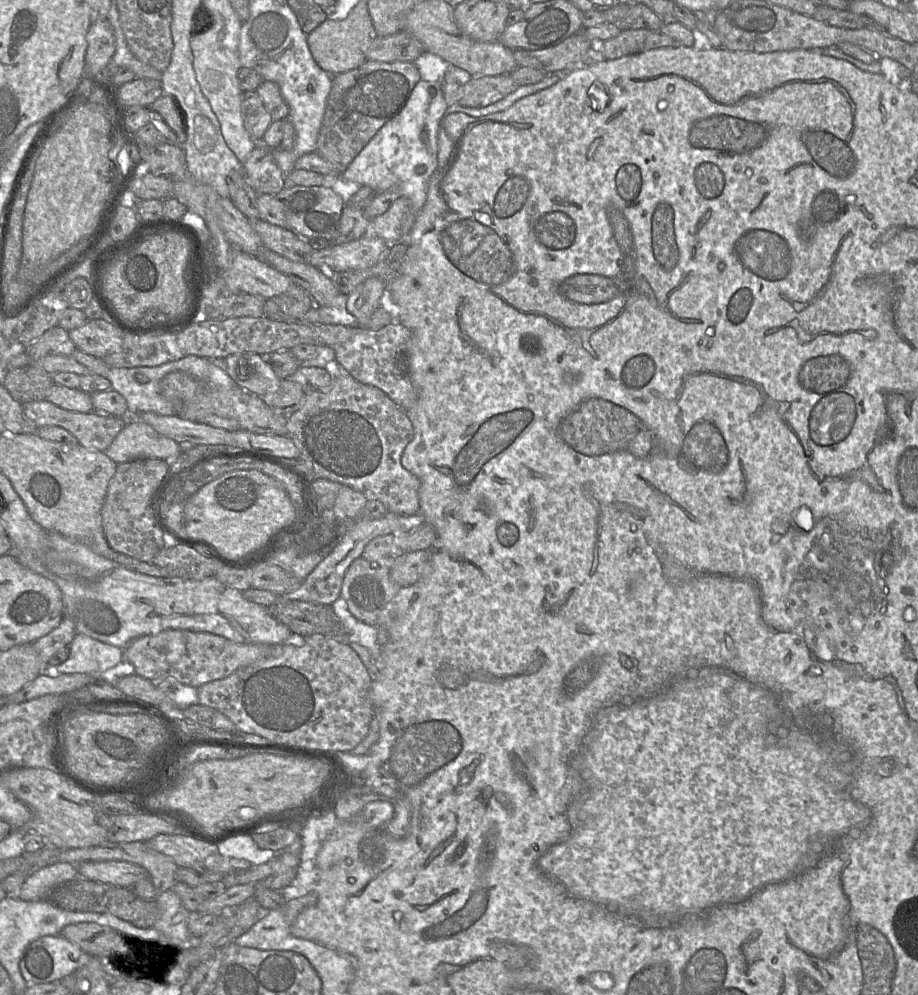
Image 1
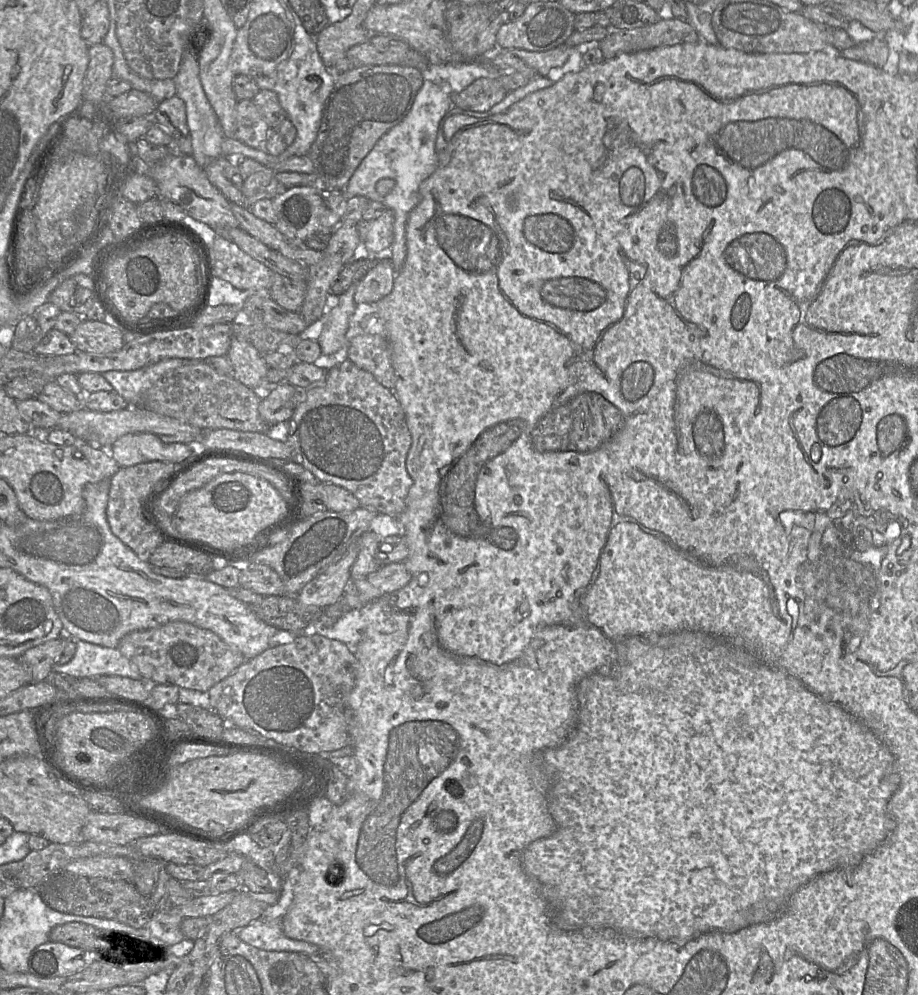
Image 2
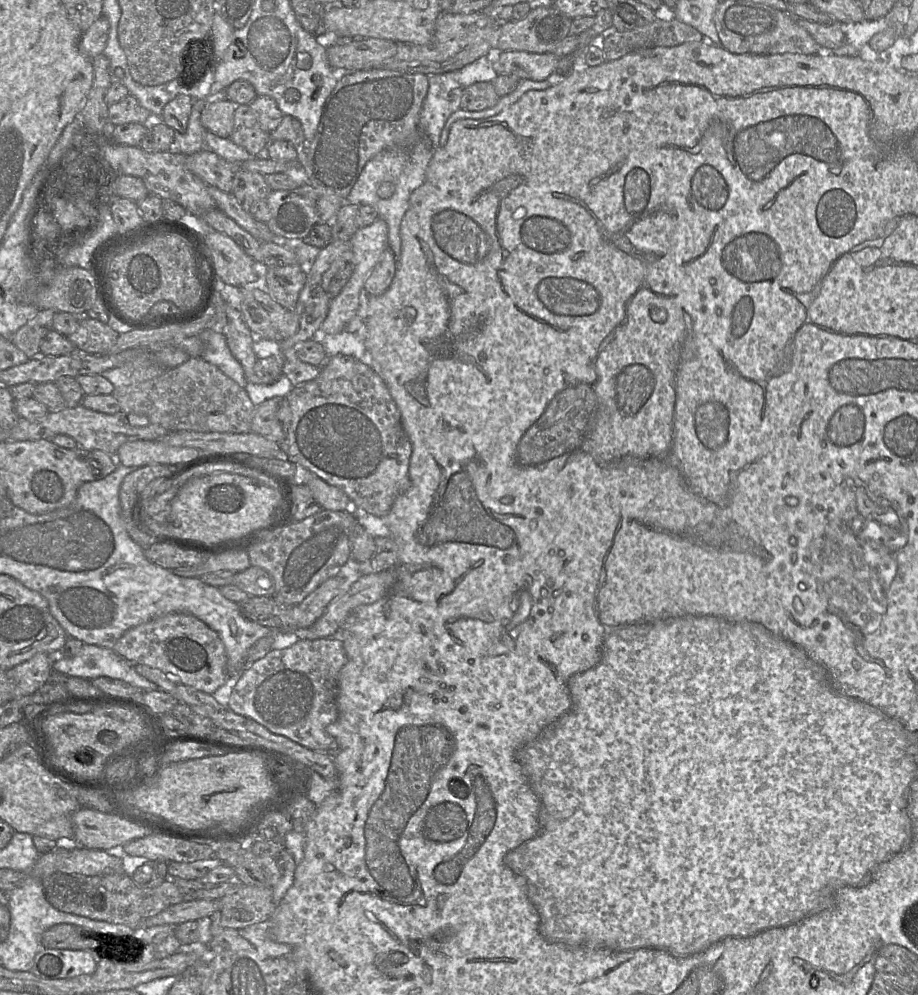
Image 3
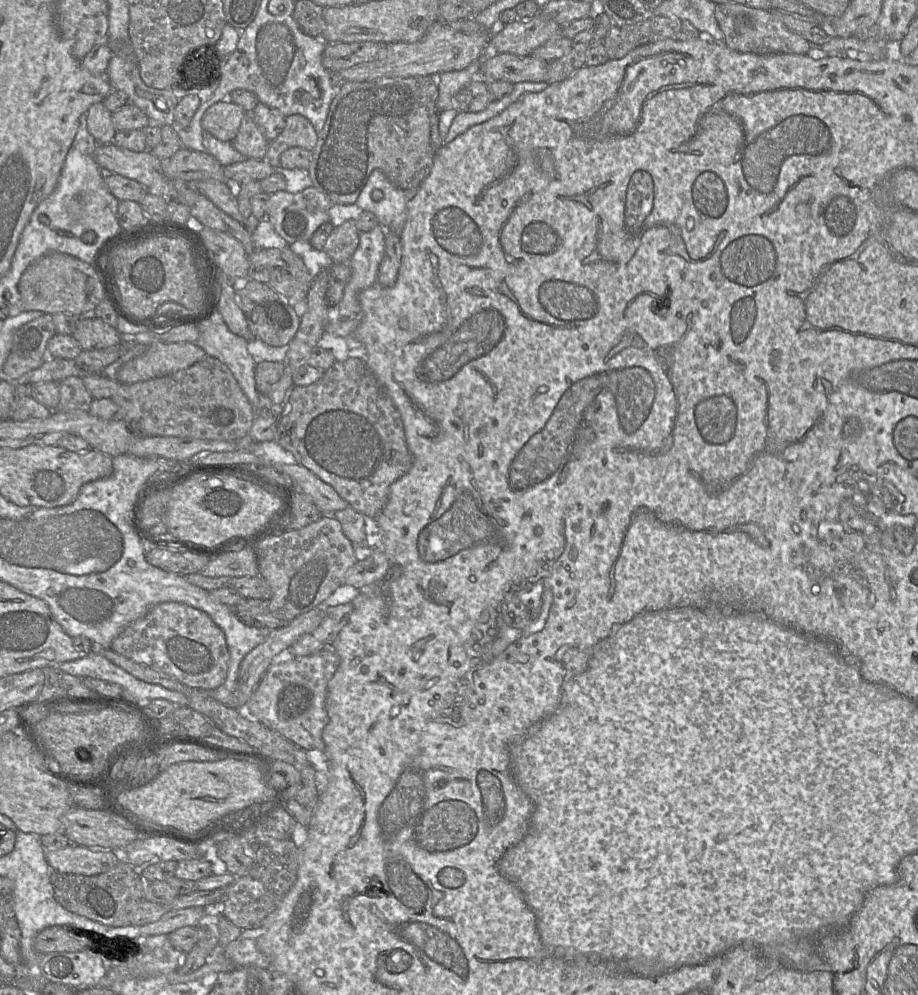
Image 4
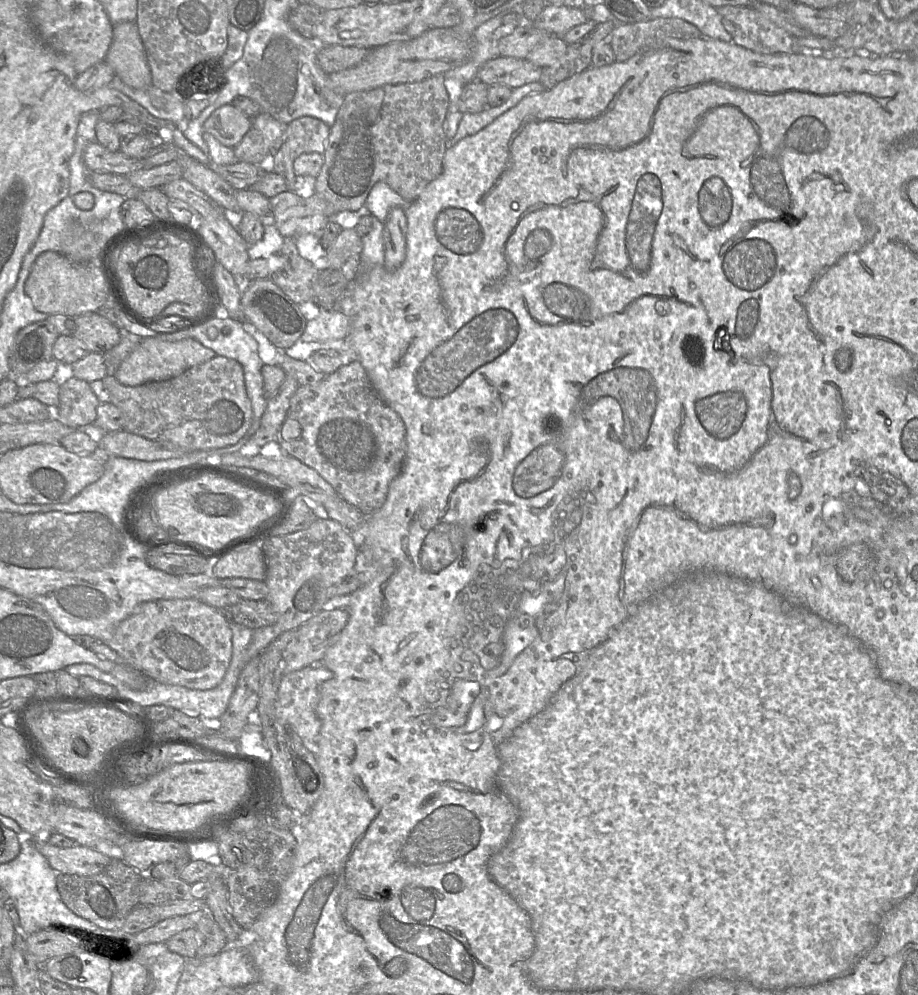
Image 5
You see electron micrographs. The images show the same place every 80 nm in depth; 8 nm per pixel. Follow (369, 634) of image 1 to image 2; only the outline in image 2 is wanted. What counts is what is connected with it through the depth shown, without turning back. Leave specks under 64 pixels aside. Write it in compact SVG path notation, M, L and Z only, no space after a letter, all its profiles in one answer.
M362 608L350 610L341 616L332 626L317 631L326 637L339 640L354 653L365 628Z

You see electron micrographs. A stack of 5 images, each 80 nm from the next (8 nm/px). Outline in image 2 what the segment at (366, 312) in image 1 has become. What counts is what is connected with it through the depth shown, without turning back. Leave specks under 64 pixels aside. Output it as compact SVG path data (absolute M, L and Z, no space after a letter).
M389 257L378 260L358 282L354 295L356 304L375 304L388 295L394 284L396 271Z

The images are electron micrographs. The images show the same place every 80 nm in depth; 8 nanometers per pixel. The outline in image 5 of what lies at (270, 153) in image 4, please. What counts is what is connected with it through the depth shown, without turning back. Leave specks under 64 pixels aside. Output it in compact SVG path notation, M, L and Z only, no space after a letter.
M310 116L287 124L284 141L278 150L271 153L268 167L285 178L288 190L293 190L297 177L293 167L295 159L303 153L323 154L329 133L327 124Z

